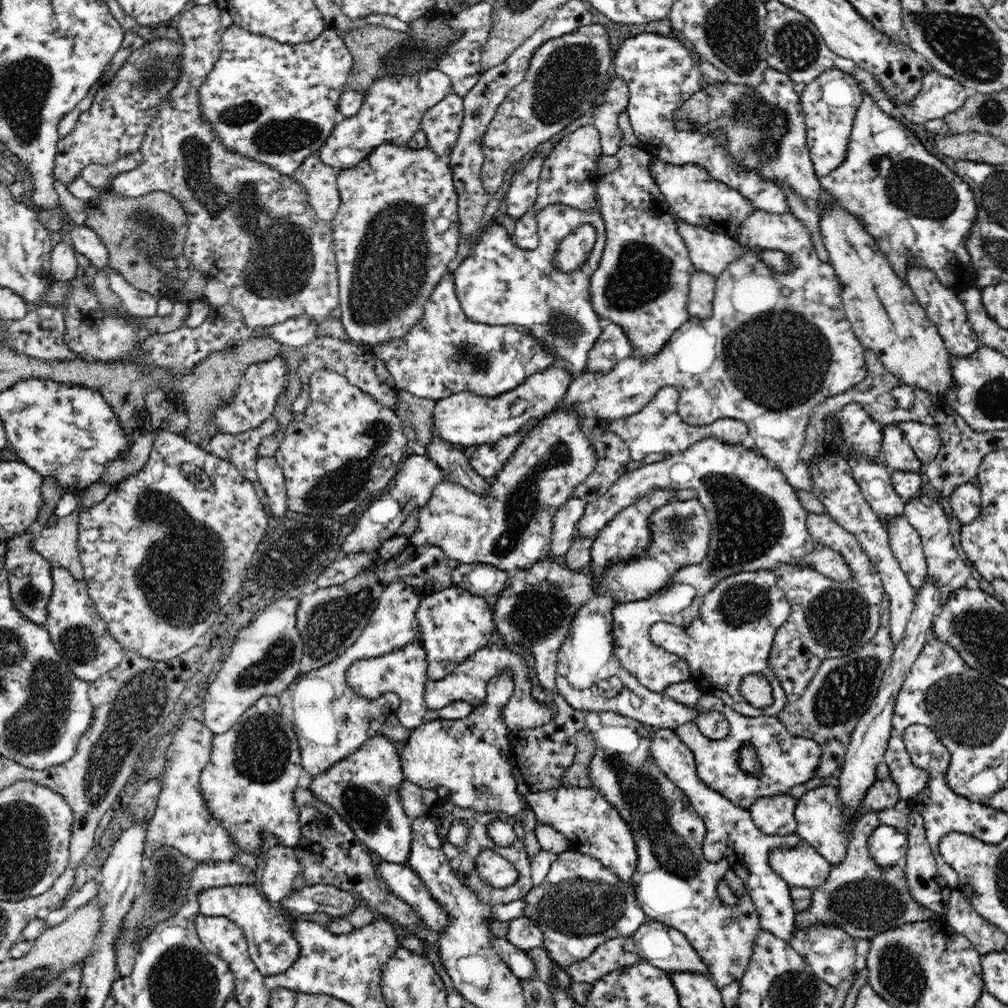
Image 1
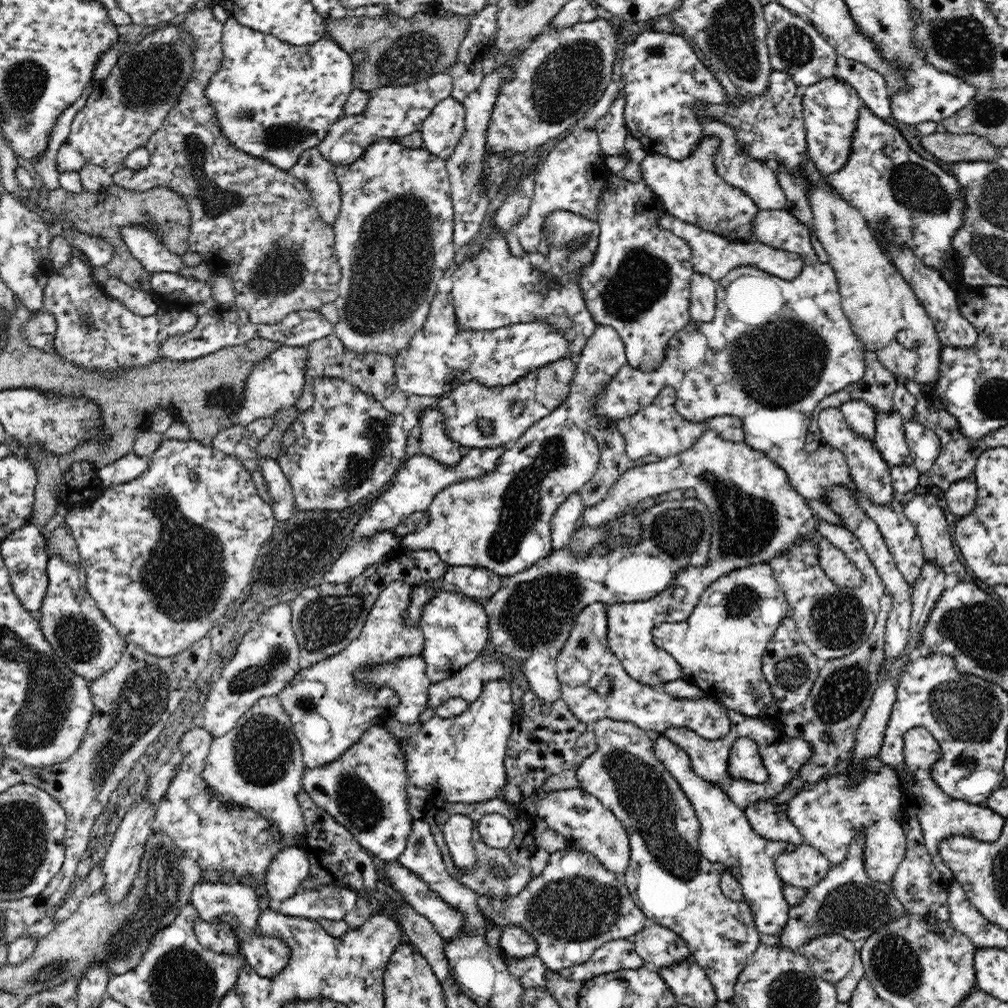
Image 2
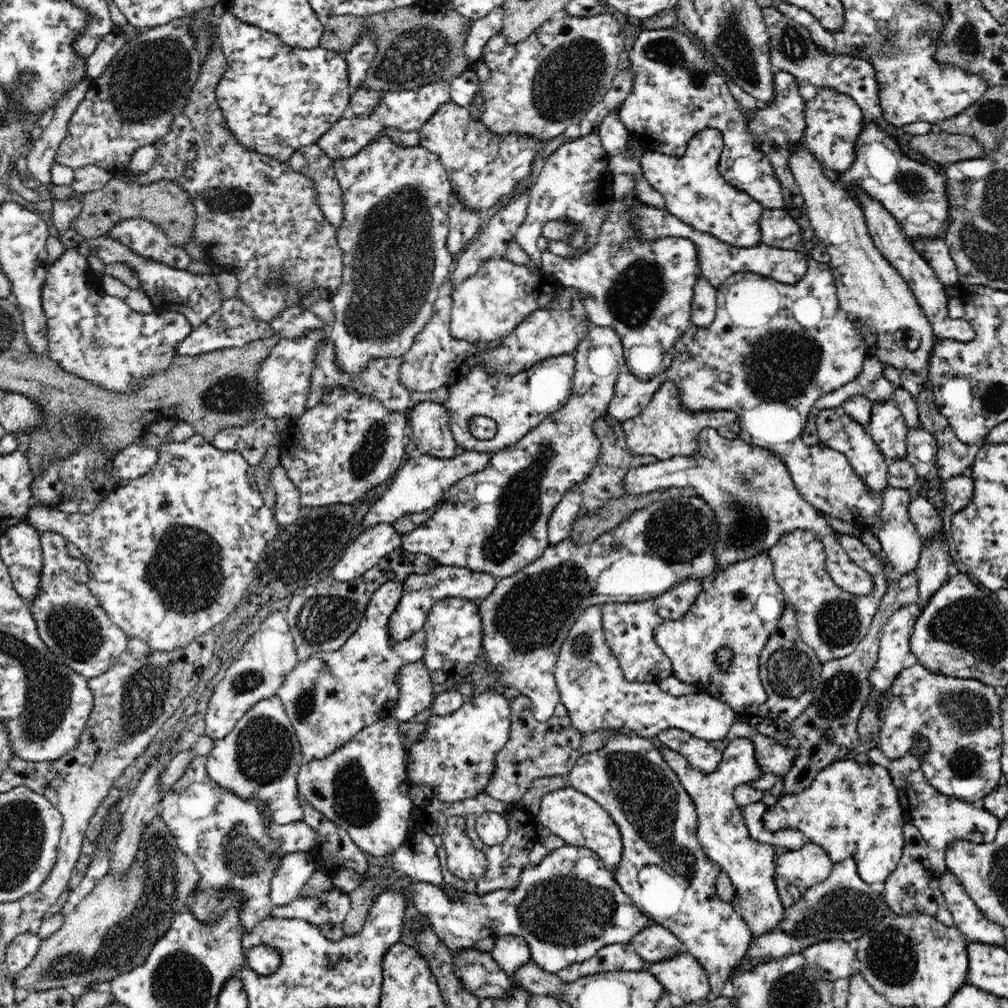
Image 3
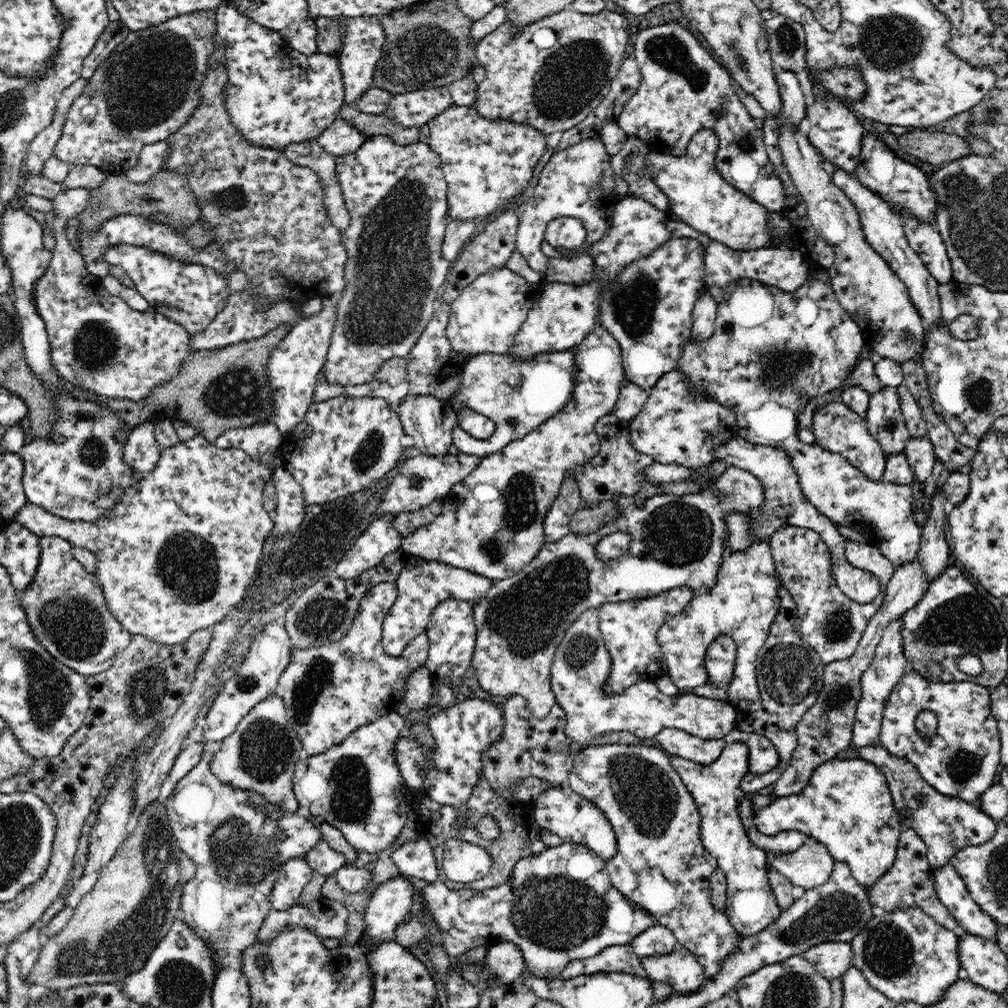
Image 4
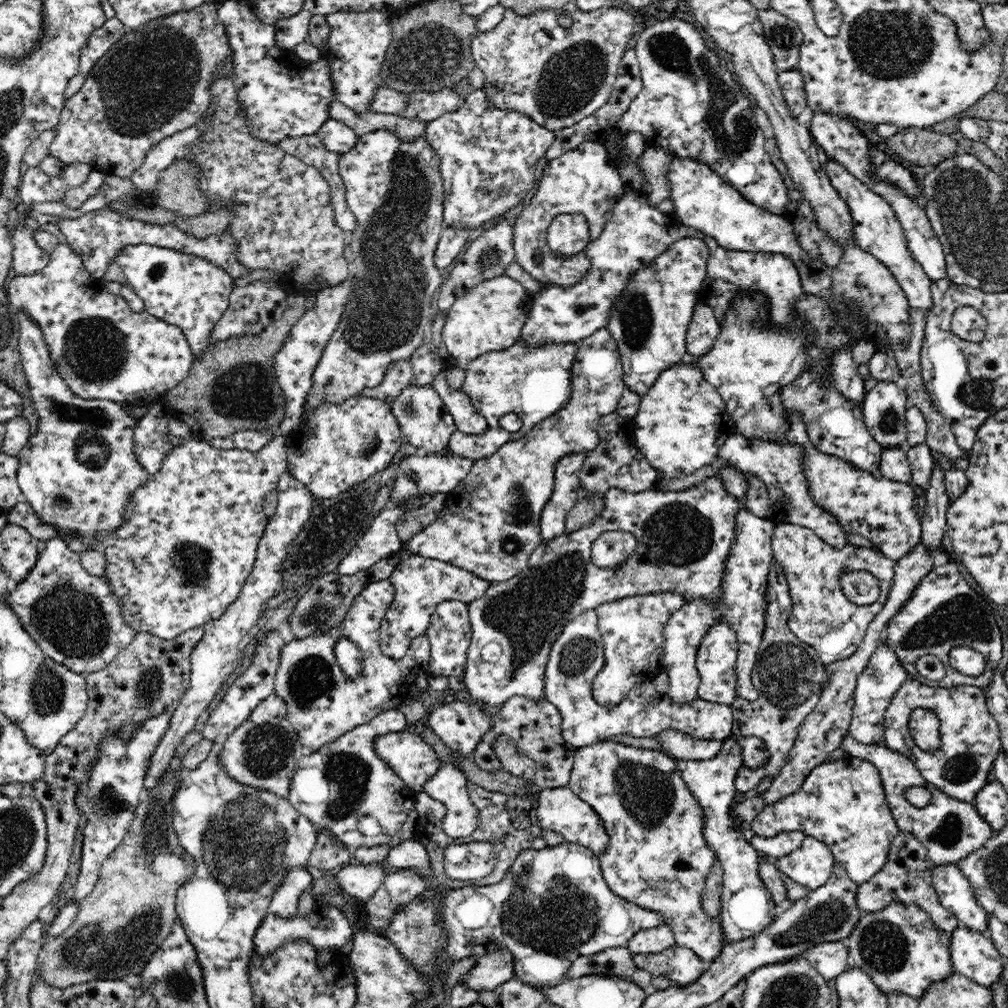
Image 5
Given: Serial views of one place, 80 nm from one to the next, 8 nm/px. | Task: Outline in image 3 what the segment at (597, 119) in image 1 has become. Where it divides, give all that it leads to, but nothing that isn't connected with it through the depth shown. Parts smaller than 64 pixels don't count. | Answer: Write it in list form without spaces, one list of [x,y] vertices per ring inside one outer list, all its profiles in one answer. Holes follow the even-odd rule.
[[[618,109],[604,117],[596,128],[596,133],[602,141],[604,150],[614,156],[627,149],[629,130],[619,119]]]

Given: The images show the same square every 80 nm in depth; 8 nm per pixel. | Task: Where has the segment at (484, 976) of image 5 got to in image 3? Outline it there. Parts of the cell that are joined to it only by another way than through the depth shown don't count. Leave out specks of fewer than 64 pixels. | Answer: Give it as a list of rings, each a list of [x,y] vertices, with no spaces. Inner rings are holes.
[[[513,934],[496,939],[491,951],[492,958],[495,958],[500,968],[511,977],[520,966],[531,960],[530,953],[528,943]]]

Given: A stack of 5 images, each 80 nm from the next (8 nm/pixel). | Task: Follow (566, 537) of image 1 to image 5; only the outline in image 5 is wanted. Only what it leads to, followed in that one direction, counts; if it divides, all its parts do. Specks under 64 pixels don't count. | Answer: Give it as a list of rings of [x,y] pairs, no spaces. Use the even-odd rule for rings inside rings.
[[[580,453],[567,454],[555,464],[555,487],[539,520],[541,537],[546,541],[565,533],[567,514],[581,495],[578,474],[583,457]]]

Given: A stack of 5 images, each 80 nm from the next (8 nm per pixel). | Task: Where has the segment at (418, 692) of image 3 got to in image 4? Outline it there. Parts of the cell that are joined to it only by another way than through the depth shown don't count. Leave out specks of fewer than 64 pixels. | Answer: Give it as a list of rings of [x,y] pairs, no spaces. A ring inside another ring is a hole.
[[[425,667],[414,670],[406,682],[404,698],[396,708],[398,714],[407,716],[410,711],[426,709],[434,694],[434,676]]]

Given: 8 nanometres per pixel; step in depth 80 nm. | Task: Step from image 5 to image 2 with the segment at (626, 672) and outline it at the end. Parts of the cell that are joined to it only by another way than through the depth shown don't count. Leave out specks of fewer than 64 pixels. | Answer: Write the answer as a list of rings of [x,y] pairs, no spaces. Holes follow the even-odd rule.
[[[706,430],[692,449],[624,472],[602,502],[585,508],[579,524],[600,526],[612,521],[627,506],[676,489],[694,490],[697,499],[708,507],[713,524],[708,564],[680,570],[675,585],[648,600],[606,607],[610,650],[620,659],[625,671],[643,685],[661,689],[666,682],[683,678],[676,659],[666,651],[653,648],[652,629],[660,623],[686,620],[703,590],[732,570],[762,561],[768,563],[771,558],[794,546],[796,541],[810,539],[818,545],[820,567],[836,585],[860,588],[865,582],[846,553],[816,531],[818,519],[807,500],[789,483],[786,471],[768,455],[751,448],[744,441],[728,442],[712,430]]]

